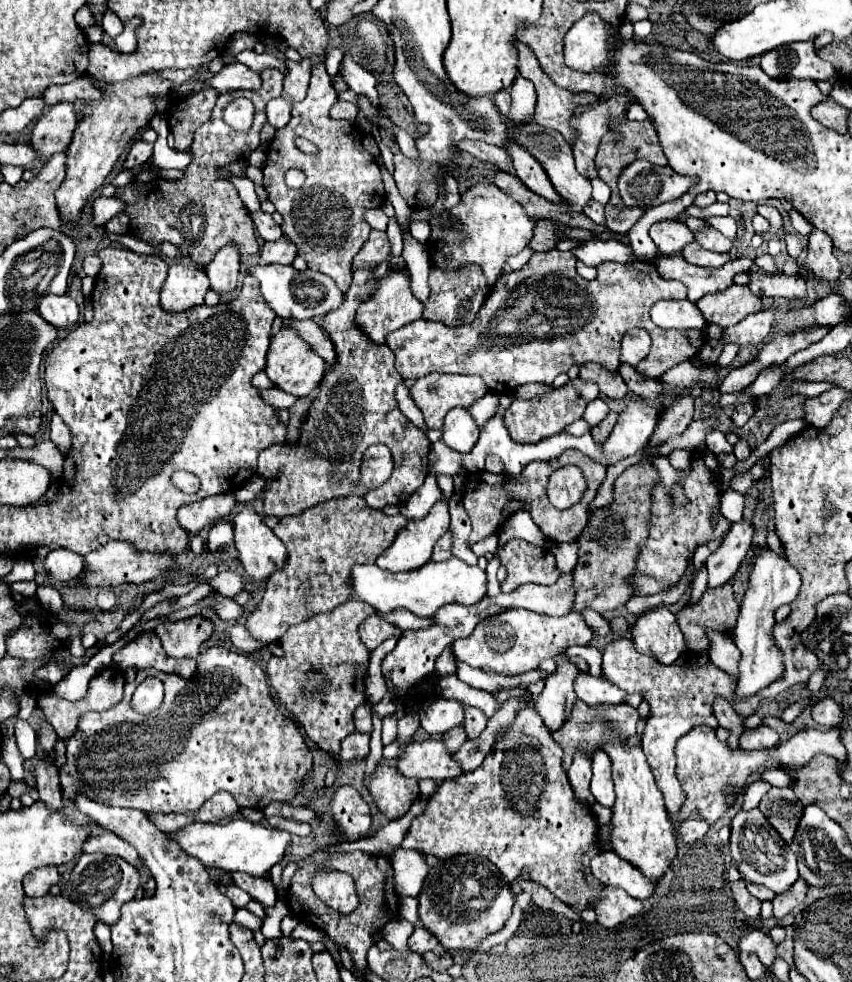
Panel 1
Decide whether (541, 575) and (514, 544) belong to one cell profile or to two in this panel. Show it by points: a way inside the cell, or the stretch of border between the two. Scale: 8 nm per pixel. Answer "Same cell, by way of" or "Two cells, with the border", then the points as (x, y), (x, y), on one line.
Same cell, by way of (528, 576), (522, 559)

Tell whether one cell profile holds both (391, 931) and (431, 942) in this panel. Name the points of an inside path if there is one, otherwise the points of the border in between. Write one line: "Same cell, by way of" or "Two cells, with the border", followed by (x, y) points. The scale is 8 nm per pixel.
Two cells, with the border (410, 952), (410, 950), (408, 950), (407, 943), (409, 937), (411, 937), (411, 935), (414, 933), (416, 926)

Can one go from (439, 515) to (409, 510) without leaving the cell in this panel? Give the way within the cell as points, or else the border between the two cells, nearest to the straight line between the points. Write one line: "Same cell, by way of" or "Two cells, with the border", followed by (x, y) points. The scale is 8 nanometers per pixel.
Two cells, with the border (408, 520), (422, 519), (422, 516), (428, 515), (428, 512), (435, 506), (435, 503), (443, 500), (443, 492), (437, 483), (436, 476)

